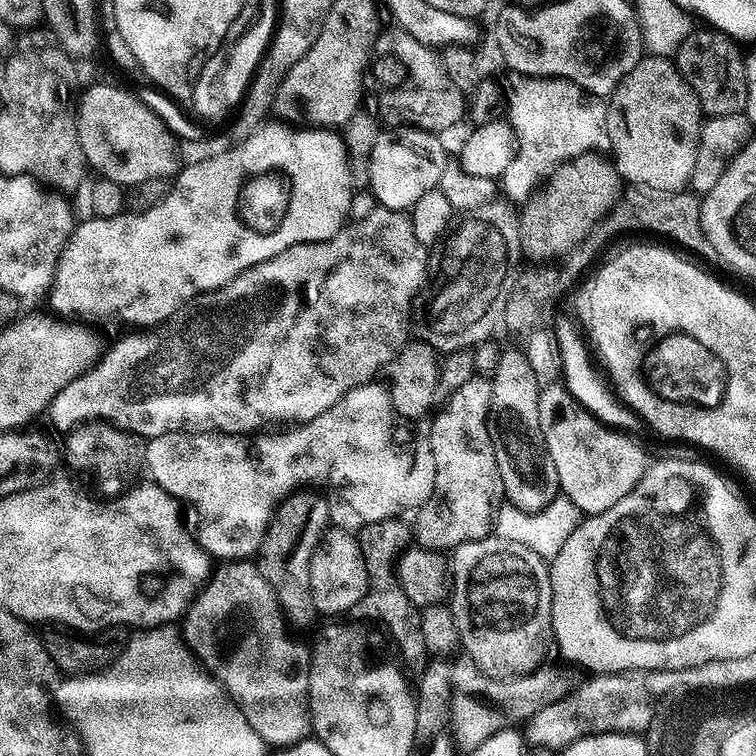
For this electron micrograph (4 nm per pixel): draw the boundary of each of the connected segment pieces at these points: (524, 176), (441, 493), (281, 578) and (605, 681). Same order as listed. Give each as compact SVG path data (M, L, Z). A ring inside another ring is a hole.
M520 78L508 96L507 119L516 136L516 153L498 184L513 205L523 205L564 161L608 148L608 109L569 80Z
M472 374L439 405L440 413L431 417L432 433L429 434L426 444L432 453L432 465L436 468L436 491L430 506L419 513L421 516L416 520L416 528L414 524L414 540L421 548L451 550L460 544L481 540L493 531L502 503L502 489L498 462L494 458L494 446L488 433L488 407L491 397L491 379L484 374Z
M297 490L276 508L254 563L274 592L284 619L293 629L304 628L317 615L310 594L310 562L320 537L329 527L328 504L316 490ZM296 627L296 628L295 628Z
M600 674L581 683L569 696L550 706L542 706L526 721L522 735L532 748L559 750L578 742L583 736L607 732L644 734L652 724L654 700L645 685L628 674Z

